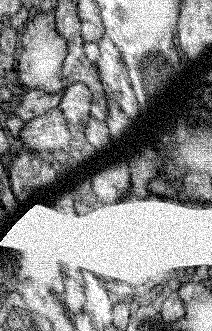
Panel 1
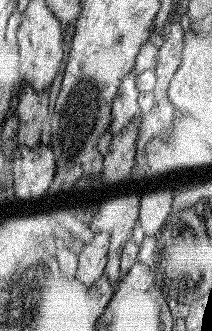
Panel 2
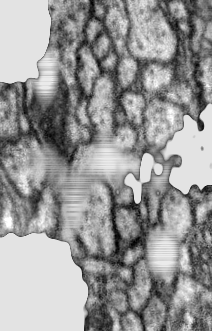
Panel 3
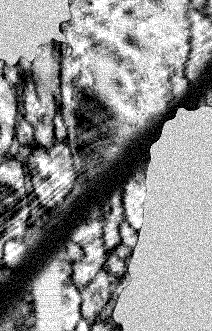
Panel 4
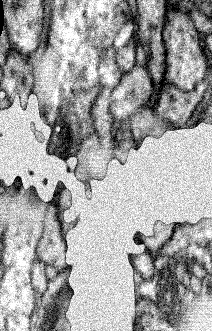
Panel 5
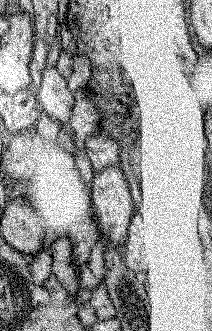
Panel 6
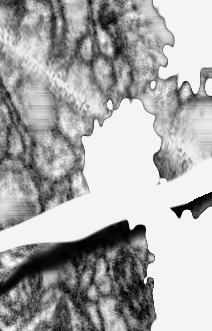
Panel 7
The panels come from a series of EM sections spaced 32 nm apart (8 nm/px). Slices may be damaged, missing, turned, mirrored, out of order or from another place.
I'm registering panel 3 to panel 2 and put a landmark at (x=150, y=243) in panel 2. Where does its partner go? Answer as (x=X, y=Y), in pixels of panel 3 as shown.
(x=187, y=251)

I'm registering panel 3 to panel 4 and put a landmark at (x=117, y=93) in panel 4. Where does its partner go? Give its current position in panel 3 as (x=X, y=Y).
(x=63, y=69)

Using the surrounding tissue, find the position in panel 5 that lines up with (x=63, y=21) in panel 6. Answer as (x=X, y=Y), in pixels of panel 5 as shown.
(x=128, y=18)

